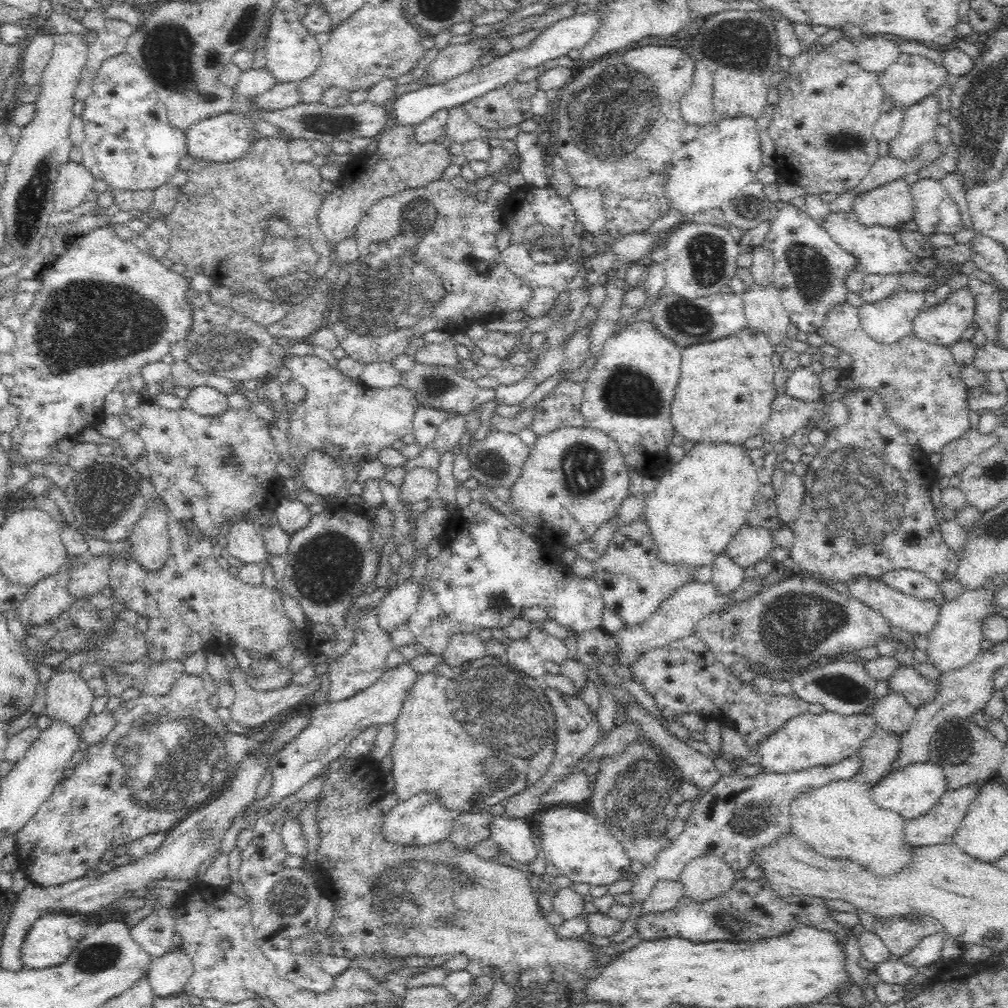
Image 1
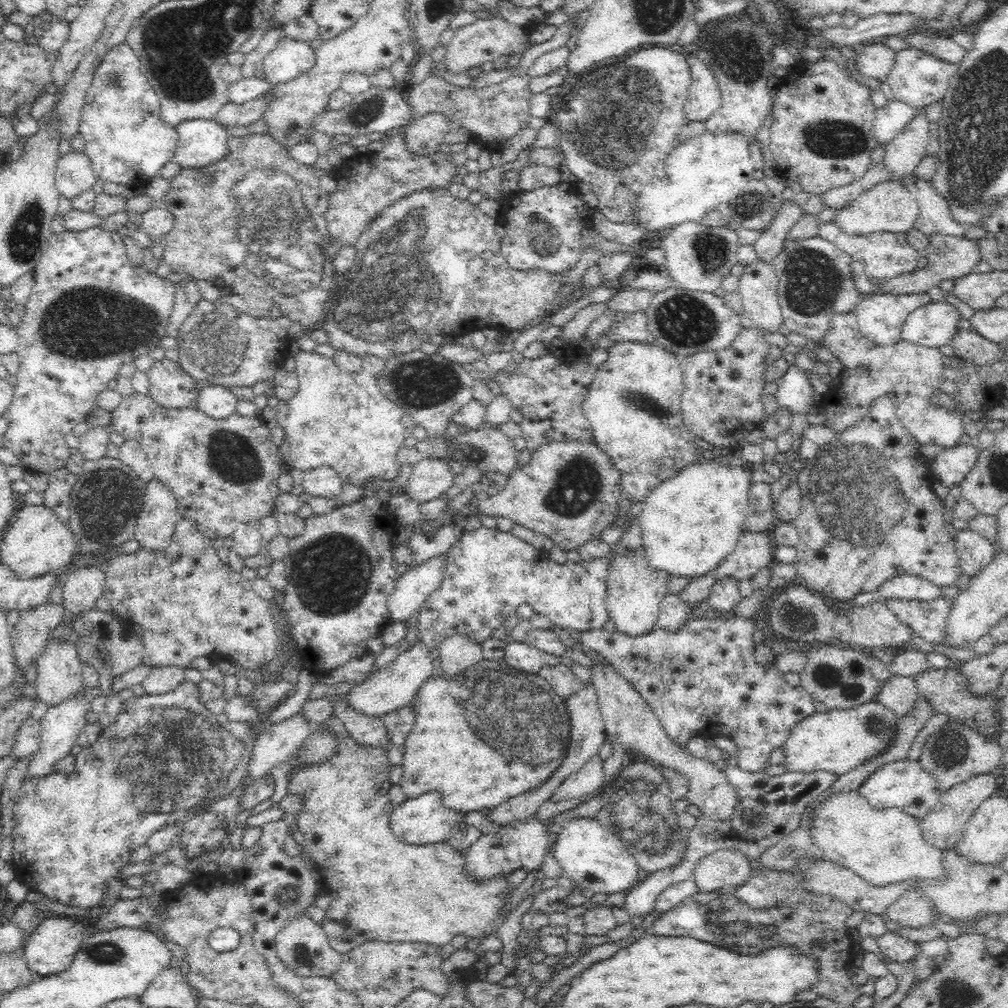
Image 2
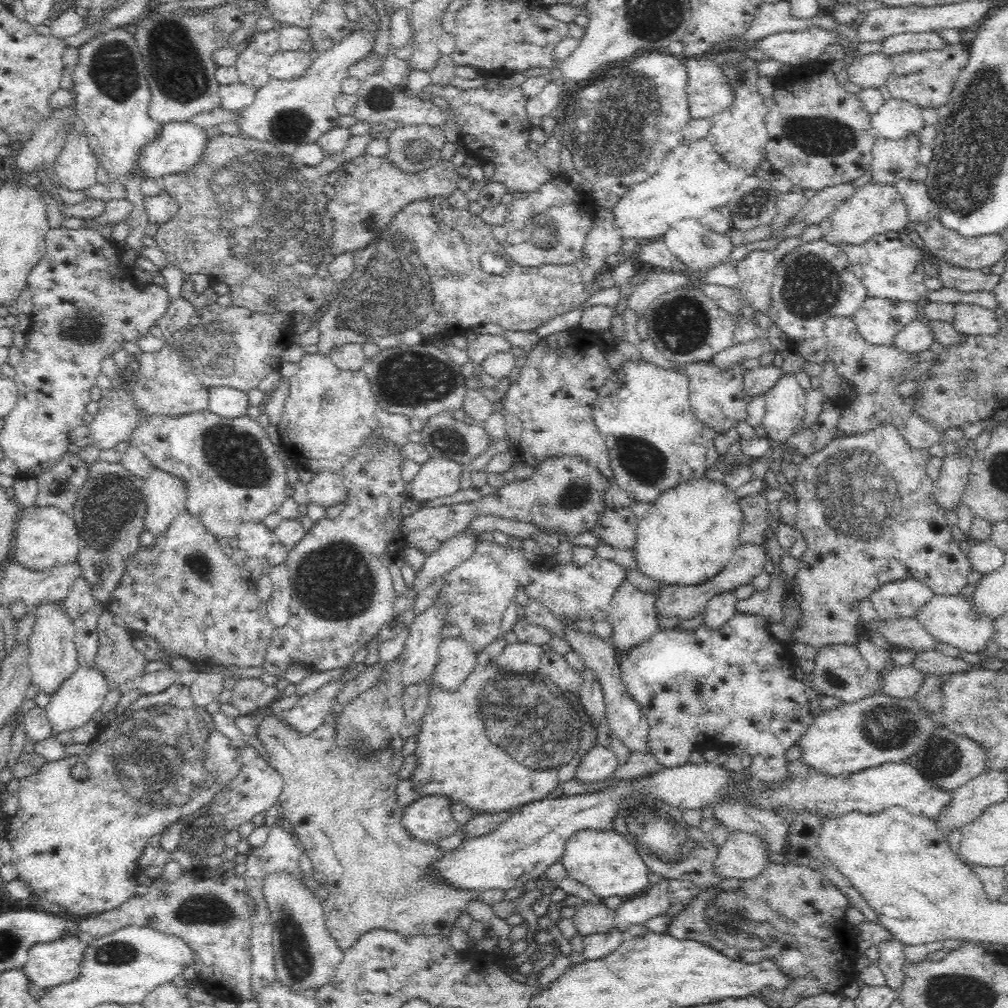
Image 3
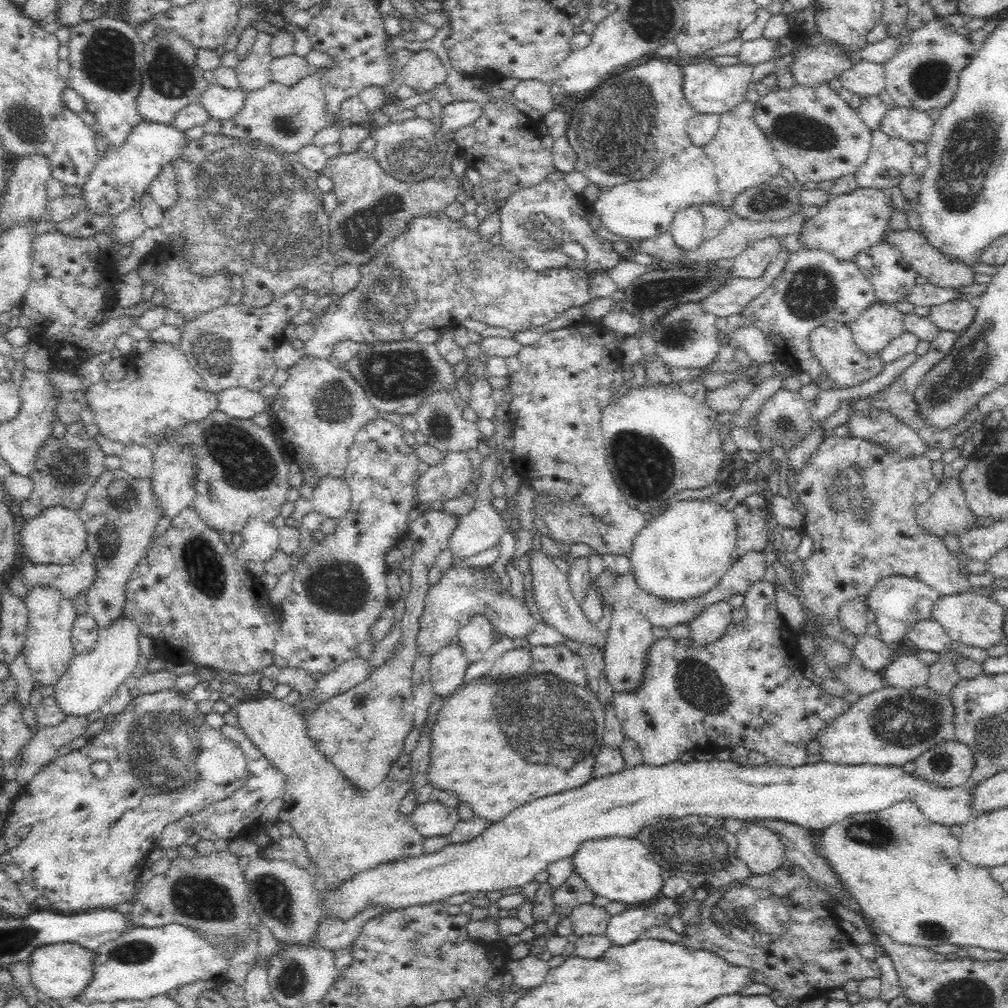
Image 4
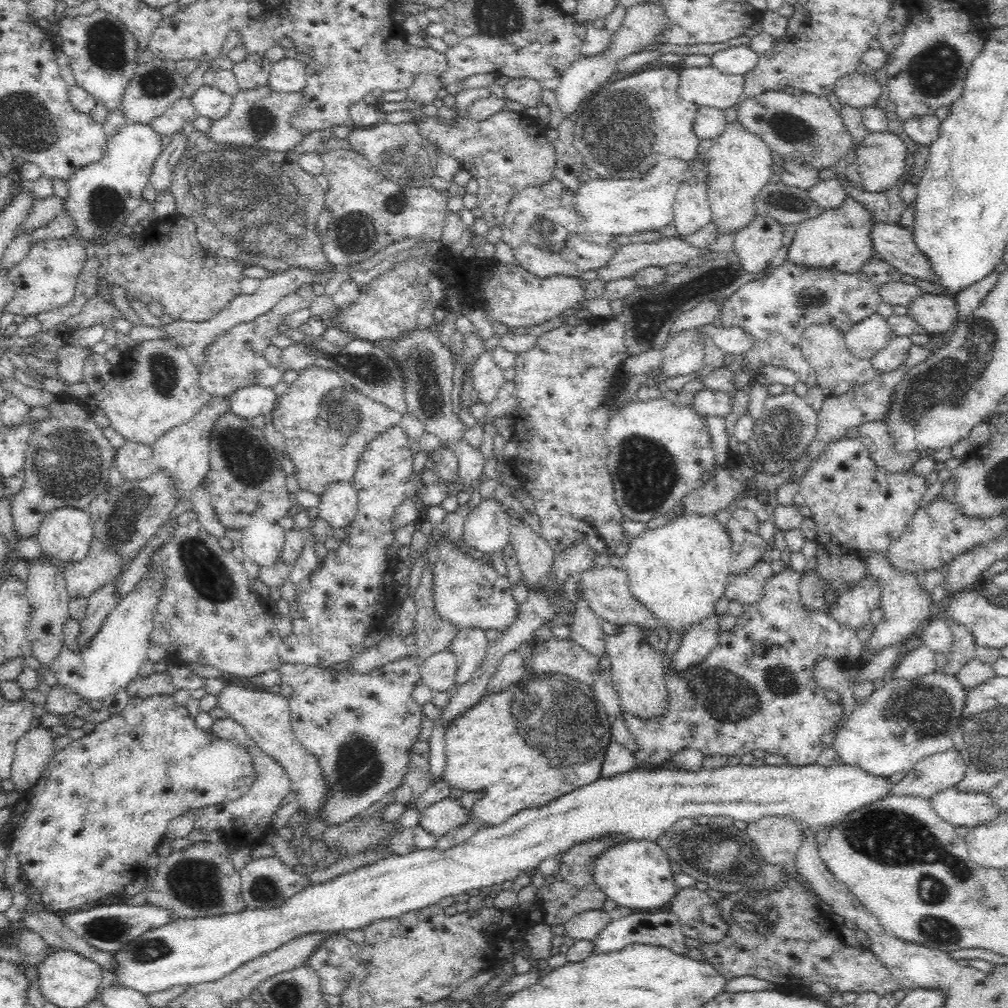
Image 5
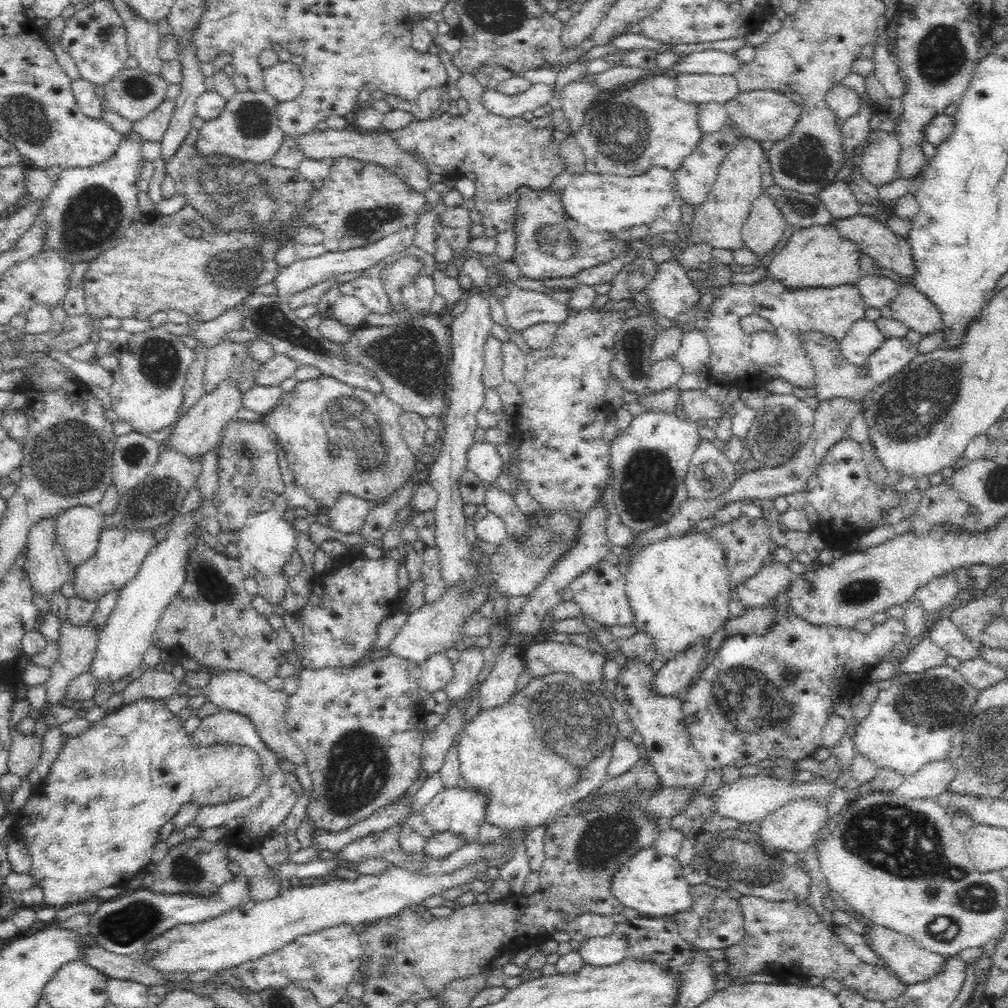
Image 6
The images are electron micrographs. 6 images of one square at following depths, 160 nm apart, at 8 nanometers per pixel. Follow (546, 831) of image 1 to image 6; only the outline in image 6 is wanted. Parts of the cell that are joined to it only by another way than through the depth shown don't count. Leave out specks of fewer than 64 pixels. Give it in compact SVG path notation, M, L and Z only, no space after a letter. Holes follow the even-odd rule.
M655 845L642 847L622 863L613 874L610 885L612 896L624 907L640 912L640 916L663 919L692 908L689 888L690 884L684 878L683 866L678 863L677 857L663 855Z

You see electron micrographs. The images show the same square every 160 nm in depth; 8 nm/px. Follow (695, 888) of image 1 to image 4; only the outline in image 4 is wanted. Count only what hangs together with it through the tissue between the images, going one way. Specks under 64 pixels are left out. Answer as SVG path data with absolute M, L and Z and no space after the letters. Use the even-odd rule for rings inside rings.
M747 822L735 834L735 857L746 863L752 874L766 874L780 868L785 848L779 836L765 826Z

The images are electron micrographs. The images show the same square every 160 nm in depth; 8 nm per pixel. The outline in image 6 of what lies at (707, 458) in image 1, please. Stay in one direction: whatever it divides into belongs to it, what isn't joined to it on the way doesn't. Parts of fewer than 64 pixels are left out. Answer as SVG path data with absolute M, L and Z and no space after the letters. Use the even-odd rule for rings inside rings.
M688 530L679 537L668 537L650 543L635 552L629 562L625 574L625 591L634 613L632 625L638 632L646 632L655 638L655 656L662 656L663 662L674 658L690 645L700 641L708 642L712 634L731 618L728 611L731 587L724 547L714 541L707 531Z

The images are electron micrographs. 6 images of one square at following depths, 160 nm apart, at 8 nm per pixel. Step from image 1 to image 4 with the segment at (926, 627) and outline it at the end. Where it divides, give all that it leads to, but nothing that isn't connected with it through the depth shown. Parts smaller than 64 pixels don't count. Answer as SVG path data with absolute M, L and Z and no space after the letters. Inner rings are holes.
M975 589L972 592L940 596L931 610L931 618L938 622L951 641L966 646L977 646L982 650L987 650L1005 640L1004 615L1005 608L1002 608L1002 605Z

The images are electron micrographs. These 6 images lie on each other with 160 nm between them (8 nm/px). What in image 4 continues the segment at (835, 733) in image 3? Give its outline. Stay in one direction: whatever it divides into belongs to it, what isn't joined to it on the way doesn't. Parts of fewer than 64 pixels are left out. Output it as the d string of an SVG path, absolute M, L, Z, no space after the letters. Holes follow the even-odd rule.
M927 685L918 688L884 686L858 700L850 702L850 708L842 716L835 717L817 736L820 742L821 760L844 766L876 765L899 766L927 751L935 744L955 738L953 704L948 696L938 696Z

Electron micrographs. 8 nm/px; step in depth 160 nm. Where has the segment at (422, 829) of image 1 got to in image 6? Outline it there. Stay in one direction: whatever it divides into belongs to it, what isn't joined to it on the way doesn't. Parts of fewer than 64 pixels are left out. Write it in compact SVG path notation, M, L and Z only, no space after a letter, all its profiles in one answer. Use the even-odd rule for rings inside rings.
M455 786L442 789L428 804L423 806L420 813L434 832L450 831L470 843L476 840L480 825L485 822L486 805L487 794L472 790L469 786L466 786L466 789L459 789Z

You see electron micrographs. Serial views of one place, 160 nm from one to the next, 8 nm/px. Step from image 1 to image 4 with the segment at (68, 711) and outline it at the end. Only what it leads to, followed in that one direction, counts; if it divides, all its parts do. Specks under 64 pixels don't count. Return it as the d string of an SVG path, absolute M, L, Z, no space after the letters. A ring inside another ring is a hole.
M51 587L30 590L24 601L28 609L26 640L22 650L25 662L36 682L45 686L55 685L74 655L70 638L78 614L71 599L64 598L58 589Z

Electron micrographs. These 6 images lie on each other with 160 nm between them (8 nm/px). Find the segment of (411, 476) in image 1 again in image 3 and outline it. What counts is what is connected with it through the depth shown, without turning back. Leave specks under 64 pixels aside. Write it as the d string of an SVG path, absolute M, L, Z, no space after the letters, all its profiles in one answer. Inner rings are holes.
M431 457L420 465L420 471L408 484L413 501L428 502L435 498L452 496L460 489L463 466L445 457Z

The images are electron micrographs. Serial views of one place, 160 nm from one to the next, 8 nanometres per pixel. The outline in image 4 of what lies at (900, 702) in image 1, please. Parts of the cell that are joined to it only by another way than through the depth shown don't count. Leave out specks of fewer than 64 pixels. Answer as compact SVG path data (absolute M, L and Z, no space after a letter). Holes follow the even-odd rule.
M901 655L881 672L886 686L918 688L929 679L929 665L914 655Z

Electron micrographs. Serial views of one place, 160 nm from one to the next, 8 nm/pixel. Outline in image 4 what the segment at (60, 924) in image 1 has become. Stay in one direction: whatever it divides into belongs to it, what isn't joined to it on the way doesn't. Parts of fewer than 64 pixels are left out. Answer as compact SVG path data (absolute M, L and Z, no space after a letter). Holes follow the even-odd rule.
M75 943L42 946L34 950L29 959L30 976L40 997L52 998L62 1003L74 1000L94 978L89 951Z

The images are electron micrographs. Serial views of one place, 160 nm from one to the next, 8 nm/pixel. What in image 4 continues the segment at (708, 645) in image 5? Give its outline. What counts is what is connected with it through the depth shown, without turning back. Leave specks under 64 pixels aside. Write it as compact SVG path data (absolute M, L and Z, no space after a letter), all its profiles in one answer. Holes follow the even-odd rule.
M721 600L707 606L701 613L691 620L689 625L688 644L702 648L706 643L720 638L732 620L732 606L728 601Z

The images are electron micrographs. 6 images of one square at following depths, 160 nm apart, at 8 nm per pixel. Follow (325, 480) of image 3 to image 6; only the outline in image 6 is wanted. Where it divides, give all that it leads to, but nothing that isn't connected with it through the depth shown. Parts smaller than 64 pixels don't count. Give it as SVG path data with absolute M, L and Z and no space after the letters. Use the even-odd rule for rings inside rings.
M340 494L330 508L330 526L338 532L356 533L370 514L372 505L354 494Z

